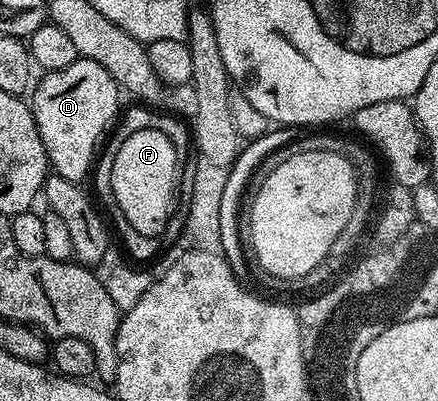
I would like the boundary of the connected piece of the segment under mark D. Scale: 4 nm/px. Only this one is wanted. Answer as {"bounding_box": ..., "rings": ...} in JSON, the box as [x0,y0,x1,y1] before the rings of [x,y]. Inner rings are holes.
{"bounding_box":[32,58,120,183],"rings":[[[77,58],[68,68],[51,70],[41,77],[32,90],[32,109],[49,169],[64,180],[81,183],[82,177],[91,173],[96,151],[119,113],[120,87],[100,64],[87,58]]]}

